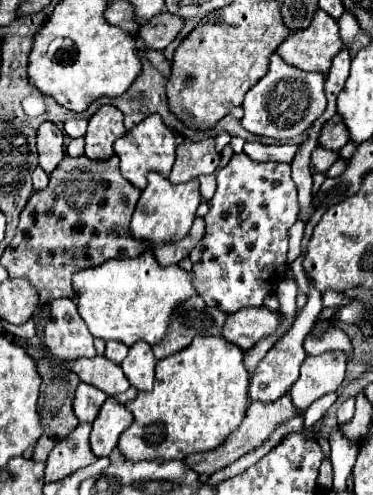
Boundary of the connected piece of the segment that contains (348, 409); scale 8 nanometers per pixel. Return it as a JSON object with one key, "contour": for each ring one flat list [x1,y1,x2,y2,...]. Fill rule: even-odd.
{"contour":[[350,397,348,398,348,400,344,400,344,402,342,402,342,406,338,408,339,424,350,422,349,420,350,418,353,417,353,413,354,413,355,402,356,402,355,397]]}

